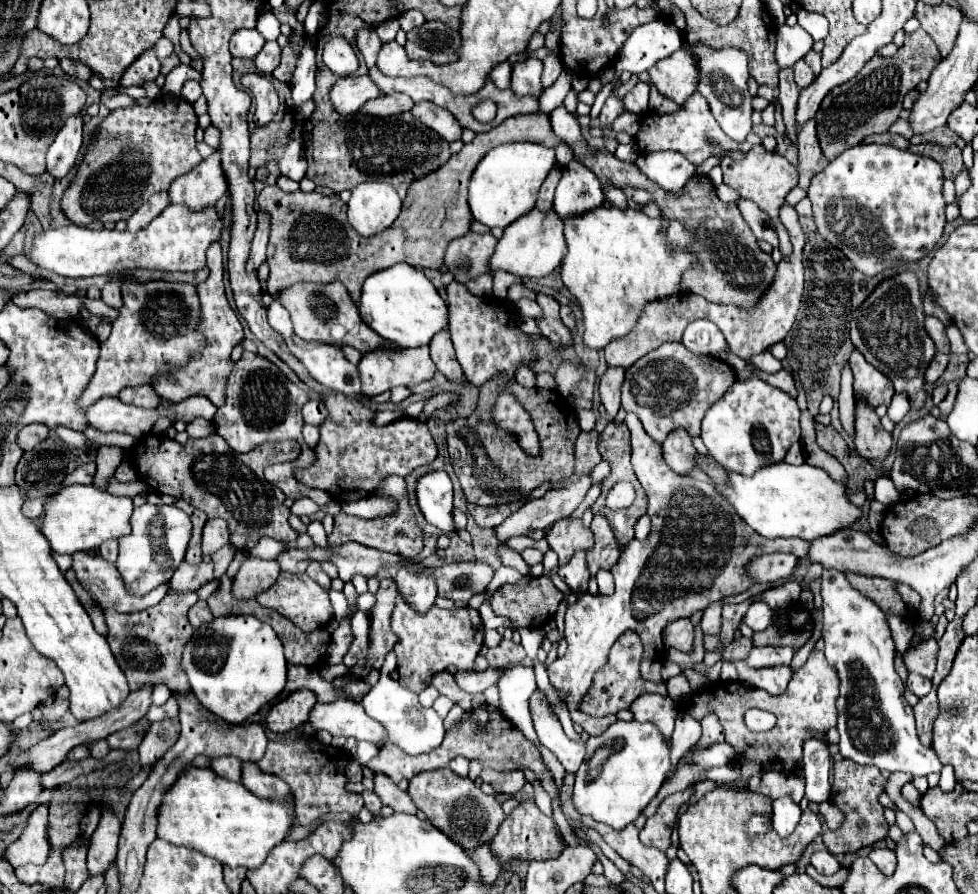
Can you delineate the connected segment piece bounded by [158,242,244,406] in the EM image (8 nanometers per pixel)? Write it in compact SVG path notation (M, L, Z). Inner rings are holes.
M214 242L210 246L210 250L206 252L206 264L210 268L210 276L206 282L198 284L198 296L200 296L200 304L202 304L202 334L208 340L208 346L188 362L186 368L178 368L176 372L172 370L172 374L168 374L166 378L162 376L162 380L158 380L158 388L168 388L168 400L172 402L182 402L184 398L190 396L206 396L212 404L222 406L224 404L224 386L228 380L228 374L234 368L234 362L230 360L230 352L232 348L244 338L242 332L242 324L238 320L238 316L234 314L234 310L230 308L228 300L226 300L226 292L224 292L224 284L222 284L222 276L224 276L224 268L222 268L222 250L220 250L220 242Z

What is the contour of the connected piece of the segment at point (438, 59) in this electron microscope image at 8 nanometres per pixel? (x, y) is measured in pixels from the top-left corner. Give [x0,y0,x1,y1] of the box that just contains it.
[406,22,462,64]

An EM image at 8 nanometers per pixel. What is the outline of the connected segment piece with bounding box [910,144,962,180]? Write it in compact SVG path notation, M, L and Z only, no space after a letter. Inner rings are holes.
M920 144L920 146L910 146L910 150L916 154L934 158L942 166L944 178L948 178L948 180L954 180L956 174L962 170L962 150L956 146L940 148L936 144Z

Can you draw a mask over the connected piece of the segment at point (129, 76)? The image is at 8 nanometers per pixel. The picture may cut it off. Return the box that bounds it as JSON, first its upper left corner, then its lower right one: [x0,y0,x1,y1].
[120,50,160,88]

